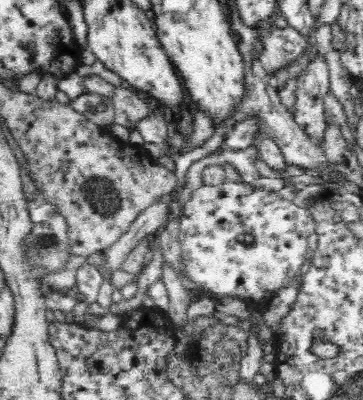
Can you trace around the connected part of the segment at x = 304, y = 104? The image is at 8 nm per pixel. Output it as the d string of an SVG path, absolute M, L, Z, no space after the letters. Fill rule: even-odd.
M322 25L316 31L316 54L314 58L310 60L310 64L302 76L298 78L298 102L296 102L296 114L295 121L302 127L302 130L309 136L315 136L315 138L322 138L324 128L324 99L329 94L329 65L328 65L328 53L333 52L334 36L332 36L332 28L330 25Z

